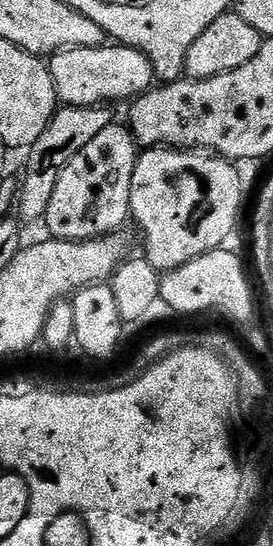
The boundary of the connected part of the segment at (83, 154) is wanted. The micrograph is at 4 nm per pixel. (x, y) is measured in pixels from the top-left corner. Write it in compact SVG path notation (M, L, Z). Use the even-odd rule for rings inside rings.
M114 121L103 133L95 133L88 145L83 145L75 157L71 157L68 165L59 173L59 181L55 181L55 193L51 193L51 205L47 205L47 213L43 226L54 239L66 239L69 243L84 243L87 239L99 239L102 235L120 232L121 226L130 222L129 202L131 201L131 173L135 173L135 165L139 154L139 144L133 138L128 126Z

